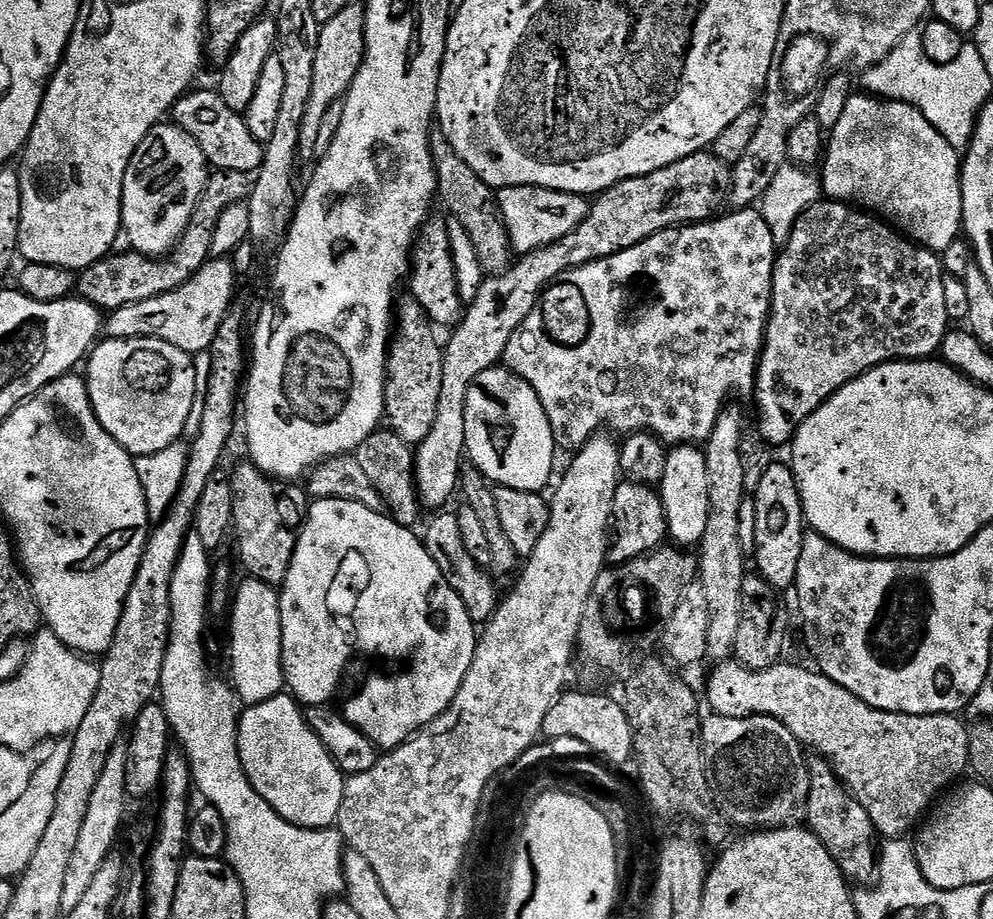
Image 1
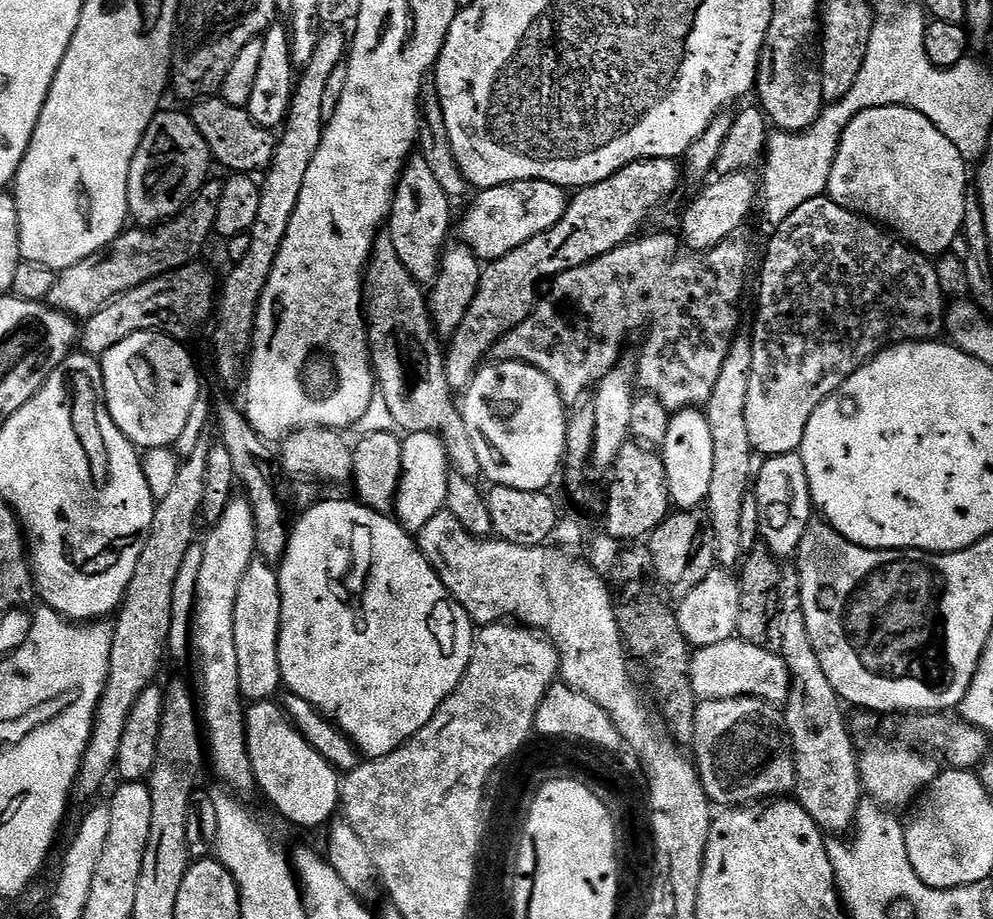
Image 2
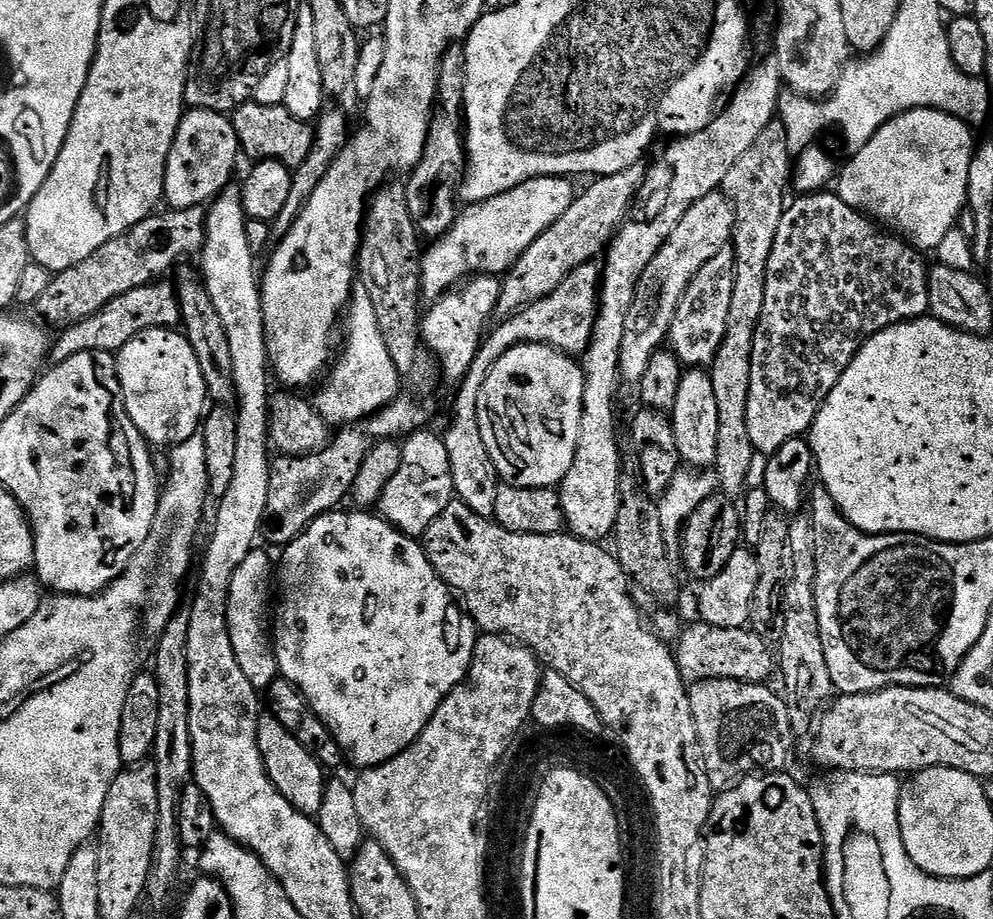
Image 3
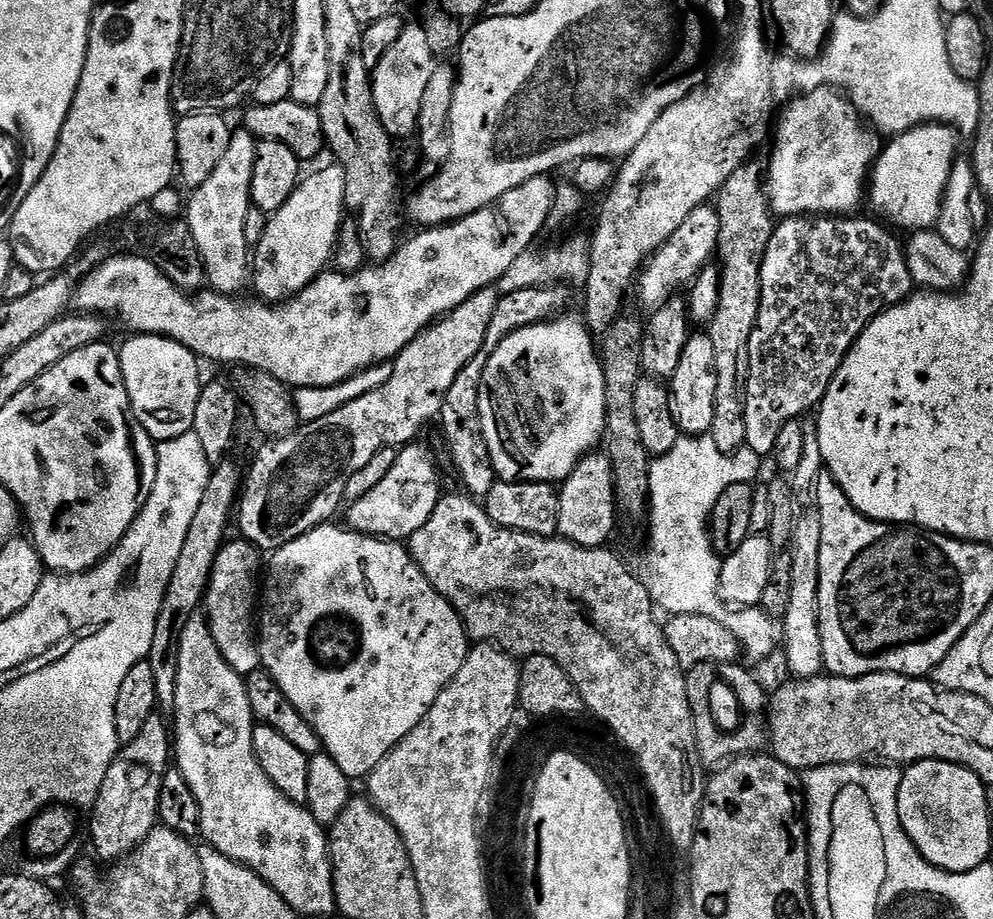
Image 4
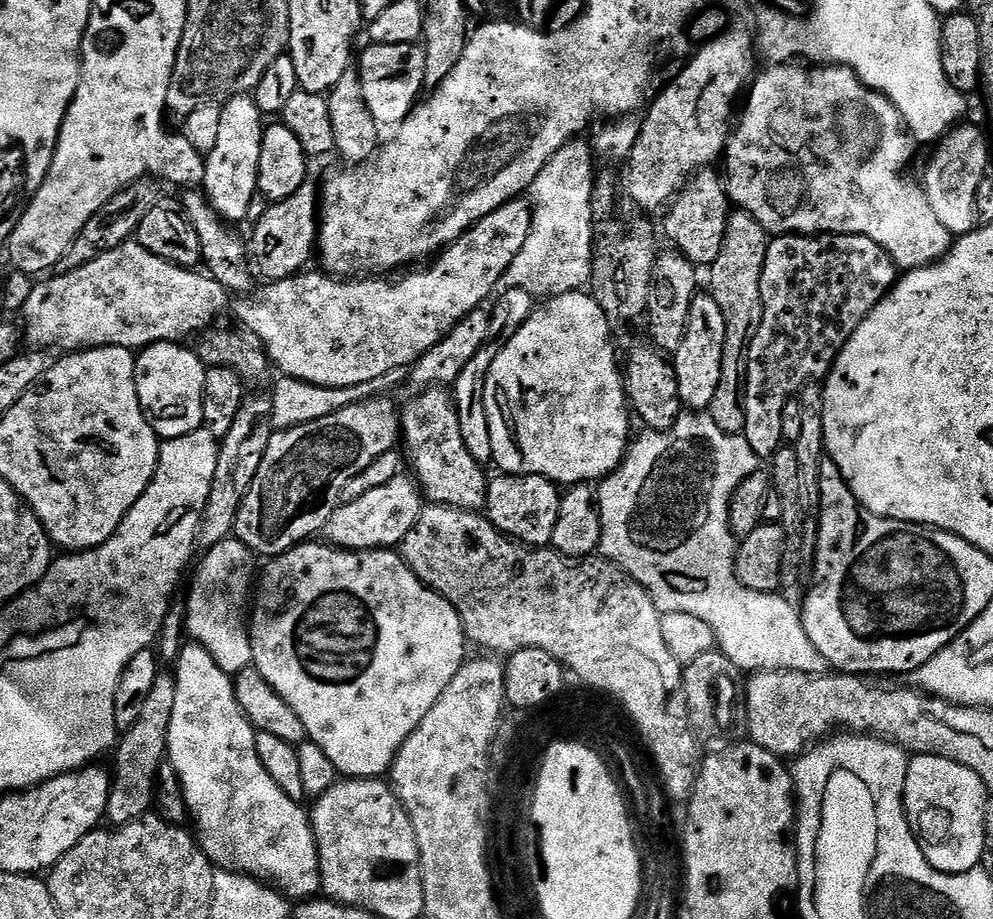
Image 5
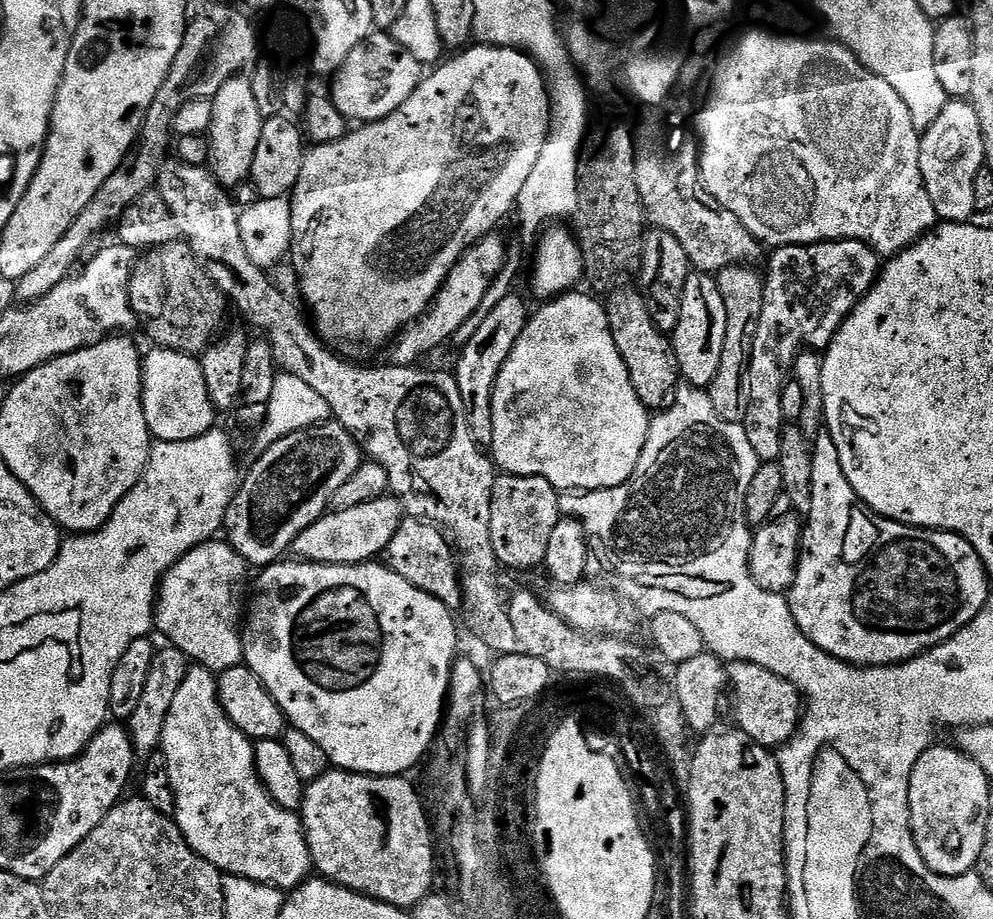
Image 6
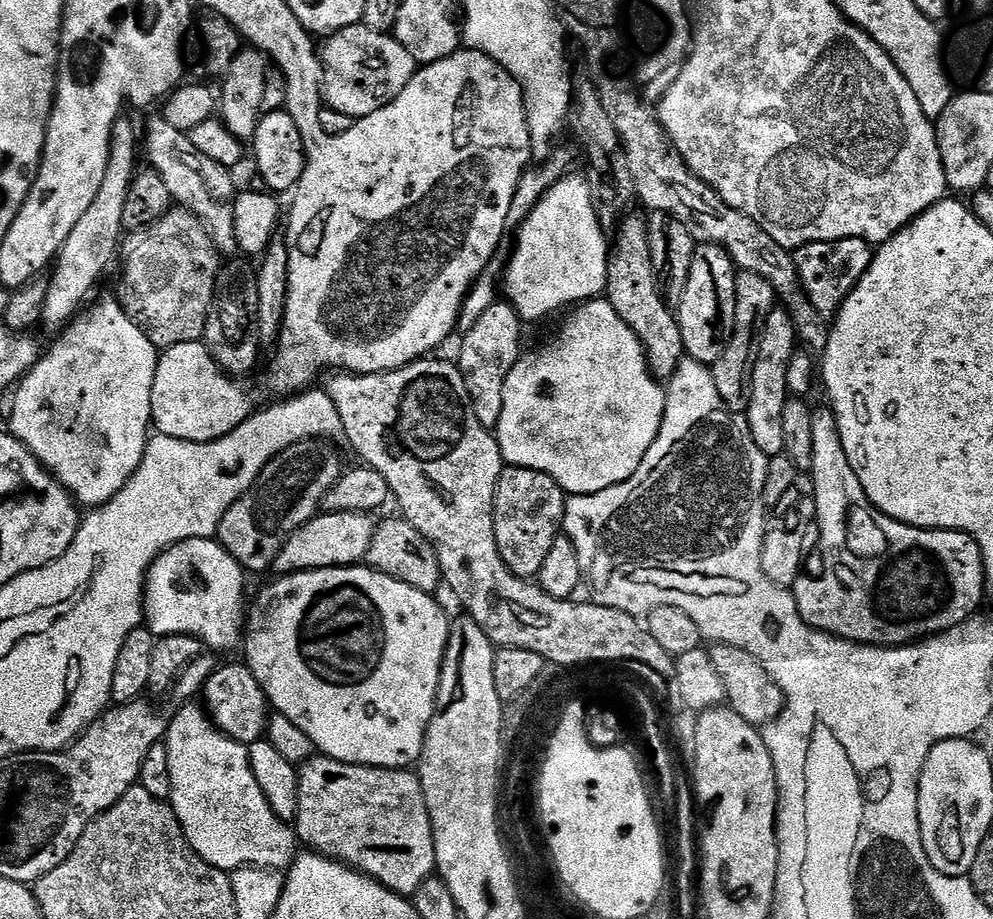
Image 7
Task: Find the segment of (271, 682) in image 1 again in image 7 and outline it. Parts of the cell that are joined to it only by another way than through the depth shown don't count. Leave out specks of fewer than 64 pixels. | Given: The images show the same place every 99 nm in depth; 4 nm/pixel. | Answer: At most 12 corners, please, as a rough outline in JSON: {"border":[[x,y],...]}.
{"border":[[215,538],[149,563],[142,616],[156,638],[220,652],[242,640],[243,575]]}

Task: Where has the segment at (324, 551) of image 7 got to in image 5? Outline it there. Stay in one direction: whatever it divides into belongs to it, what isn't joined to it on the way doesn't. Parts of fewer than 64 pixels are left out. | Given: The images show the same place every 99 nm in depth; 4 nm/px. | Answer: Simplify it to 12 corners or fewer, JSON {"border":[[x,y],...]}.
{"border":[[398,474],[330,514],[322,536],[350,552],[392,550],[422,511]]}

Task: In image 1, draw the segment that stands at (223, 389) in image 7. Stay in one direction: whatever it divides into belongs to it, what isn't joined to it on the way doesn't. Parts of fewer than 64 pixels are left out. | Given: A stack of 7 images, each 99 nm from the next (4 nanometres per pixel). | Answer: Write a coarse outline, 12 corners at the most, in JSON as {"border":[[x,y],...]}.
{"border":[[101,339],[101,426],[133,457],[183,437],[195,366],[170,342]]}

